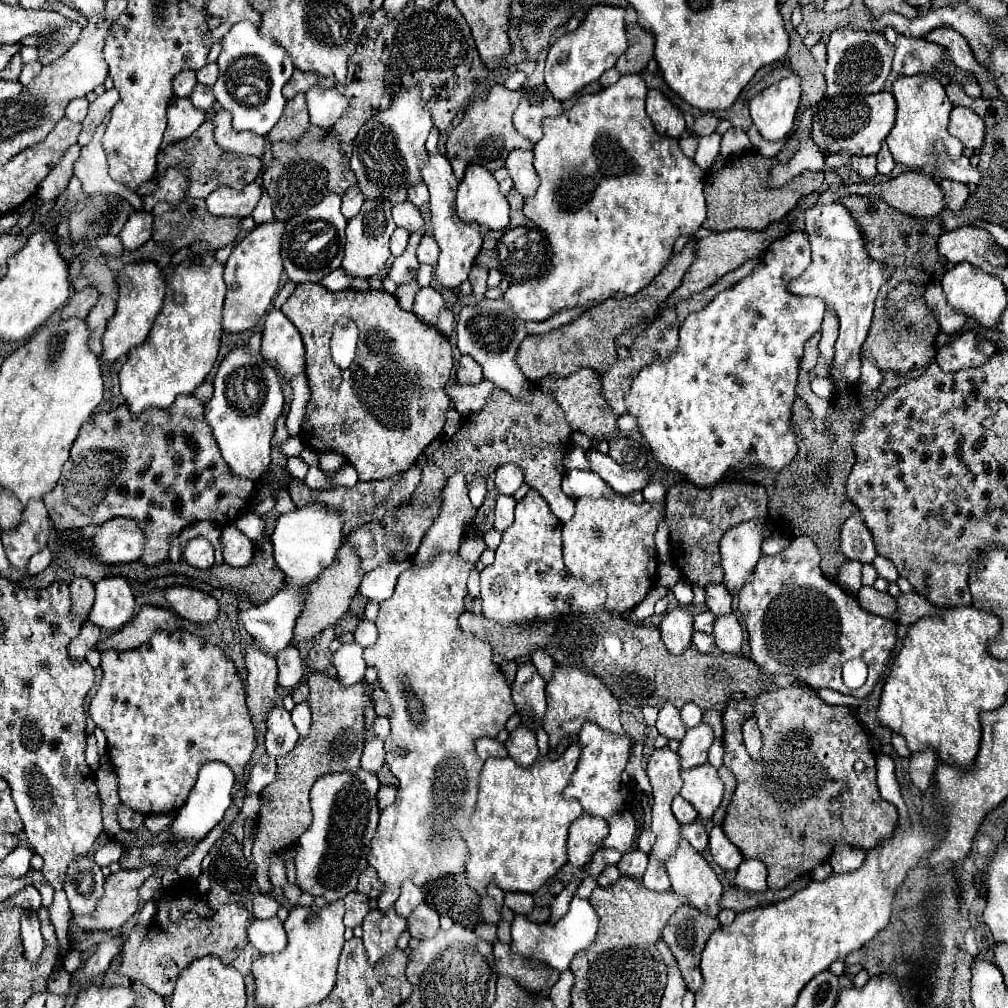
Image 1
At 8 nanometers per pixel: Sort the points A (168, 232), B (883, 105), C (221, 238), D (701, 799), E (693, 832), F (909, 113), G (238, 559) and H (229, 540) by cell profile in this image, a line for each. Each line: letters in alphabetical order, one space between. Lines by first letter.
A C
B
D
E
F
G H

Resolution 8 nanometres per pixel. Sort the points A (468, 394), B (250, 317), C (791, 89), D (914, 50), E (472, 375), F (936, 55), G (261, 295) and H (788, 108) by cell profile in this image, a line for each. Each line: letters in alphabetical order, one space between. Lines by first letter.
A
B G
C H
D F
E

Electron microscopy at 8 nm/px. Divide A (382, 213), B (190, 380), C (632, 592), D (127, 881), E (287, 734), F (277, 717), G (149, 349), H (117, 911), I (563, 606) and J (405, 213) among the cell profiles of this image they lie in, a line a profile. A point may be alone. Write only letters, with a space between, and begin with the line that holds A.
A
B G
C
D H
E F
I
J

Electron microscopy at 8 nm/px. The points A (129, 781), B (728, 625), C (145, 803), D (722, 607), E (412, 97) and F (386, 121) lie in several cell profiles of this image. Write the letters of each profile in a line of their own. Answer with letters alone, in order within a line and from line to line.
A C
B
D
E F

